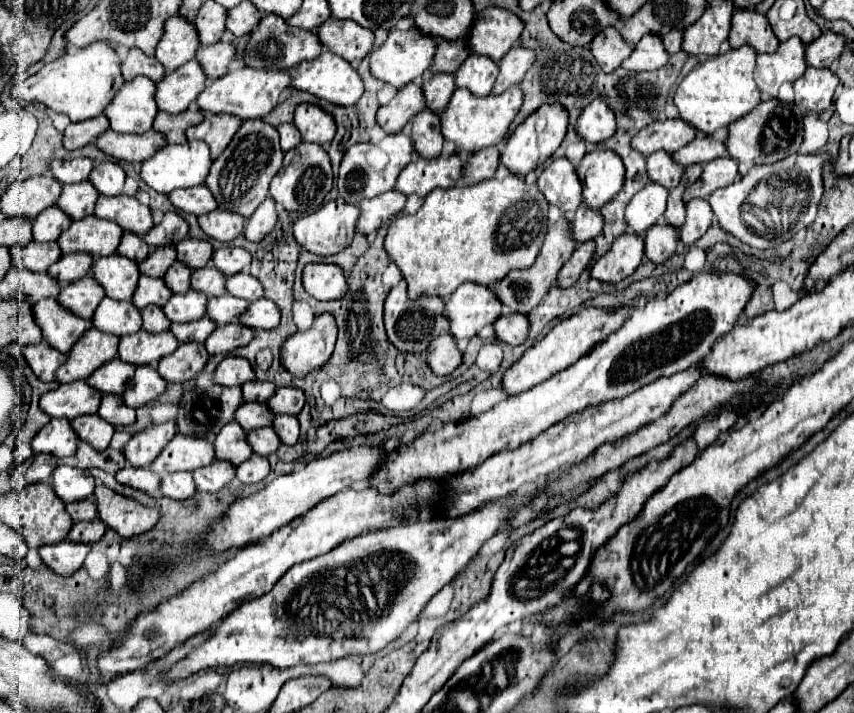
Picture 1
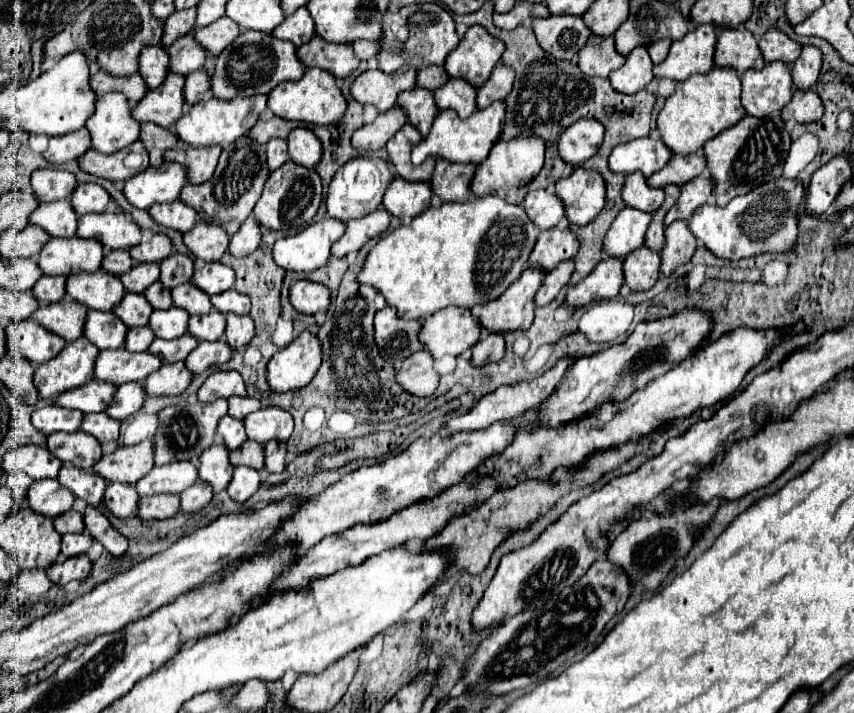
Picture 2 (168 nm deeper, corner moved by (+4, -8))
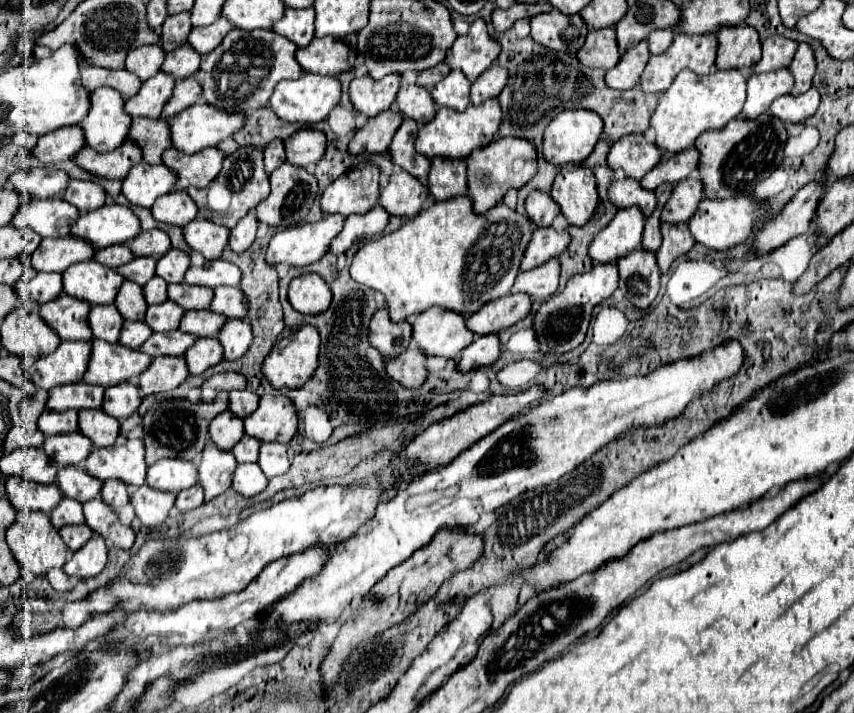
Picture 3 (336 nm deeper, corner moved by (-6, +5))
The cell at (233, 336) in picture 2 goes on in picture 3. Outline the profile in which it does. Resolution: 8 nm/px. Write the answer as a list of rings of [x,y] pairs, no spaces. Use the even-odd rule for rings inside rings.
[[[229,319],[217,339],[223,343],[225,359],[237,359],[251,347],[253,329],[247,319]]]

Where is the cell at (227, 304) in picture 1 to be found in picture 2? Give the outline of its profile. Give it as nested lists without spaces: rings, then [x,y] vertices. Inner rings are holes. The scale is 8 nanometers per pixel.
[[[211,310],[205,316],[191,316],[187,324],[187,332],[195,336],[199,342],[221,340],[225,332],[225,316],[217,310]]]

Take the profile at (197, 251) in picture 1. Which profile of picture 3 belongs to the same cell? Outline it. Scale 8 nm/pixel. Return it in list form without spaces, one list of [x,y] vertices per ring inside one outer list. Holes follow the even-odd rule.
[[[169,249],[169,253],[165,253],[159,263],[157,263],[157,275],[163,277],[169,283],[181,283],[187,269],[189,269],[189,255],[181,249]]]

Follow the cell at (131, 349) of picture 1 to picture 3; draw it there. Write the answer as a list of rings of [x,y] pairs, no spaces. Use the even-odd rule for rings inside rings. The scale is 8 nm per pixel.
[[[93,339],[91,361],[83,381],[111,387],[123,381],[137,381],[137,377],[151,365],[151,357],[139,349],[127,349],[117,343]]]

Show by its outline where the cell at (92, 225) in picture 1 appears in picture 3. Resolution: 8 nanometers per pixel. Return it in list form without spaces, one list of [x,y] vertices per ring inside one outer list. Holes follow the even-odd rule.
[[[65,235],[65,237],[43,239],[33,255],[22,253],[19,255],[19,260],[25,265],[33,265],[37,271],[63,273],[73,263],[93,259],[95,251],[97,249],[83,237]]]

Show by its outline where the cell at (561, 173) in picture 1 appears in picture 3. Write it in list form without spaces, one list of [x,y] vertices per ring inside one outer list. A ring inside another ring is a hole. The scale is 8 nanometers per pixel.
[[[531,191],[525,201],[525,207],[527,215],[531,217],[531,221],[535,221],[537,227],[547,227],[557,215],[561,215],[561,207],[545,191]]]

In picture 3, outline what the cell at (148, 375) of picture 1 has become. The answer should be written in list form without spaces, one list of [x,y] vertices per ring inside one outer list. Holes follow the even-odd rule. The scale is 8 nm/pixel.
[[[119,383],[113,385],[105,391],[105,401],[103,401],[103,409],[117,417],[119,421],[127,419],[131,413],[135,413],[141,405],[141,389],[137,383]]]

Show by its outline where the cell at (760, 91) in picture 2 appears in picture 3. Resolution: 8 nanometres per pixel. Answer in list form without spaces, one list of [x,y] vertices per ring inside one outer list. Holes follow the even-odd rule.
[[[789,67],[767,73],[753,73],[747,79],[747,101],[741,115],[747,119],[759,117],[769,109],[769,105],[777,97],[789,93],[791,89],[793,89],[793,75]]]

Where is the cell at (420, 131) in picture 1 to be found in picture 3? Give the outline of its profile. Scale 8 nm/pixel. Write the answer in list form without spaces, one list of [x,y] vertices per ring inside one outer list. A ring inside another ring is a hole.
[[[403,119],[403,123],[397,129],[389,149],[391,149],[393,163],[401,165],[407,173],[411,173],[413,177],[417,177],[417,179],[421,179],[425,183],[427,175],[429,175],[429,169],[431,169],[431,159],[429,157],[421,157],[421,153],[417,153],[415,147],[413,147],[417,131],[419,131],[419,123],[417,121]]]

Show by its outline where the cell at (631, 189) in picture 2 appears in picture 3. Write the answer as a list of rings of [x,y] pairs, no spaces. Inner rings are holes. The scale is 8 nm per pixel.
[[[623,177],[619,181],[615,181],[609,189],[609,201],[615,203],[619,209],[623,207],[631,207],[631,205],[639,205],[645,213],[645,217],[651,215],[651,211],[657,205],[657,197],[655,191],[645,189],[641,185],[641,181],[633,179],[633,177]]]

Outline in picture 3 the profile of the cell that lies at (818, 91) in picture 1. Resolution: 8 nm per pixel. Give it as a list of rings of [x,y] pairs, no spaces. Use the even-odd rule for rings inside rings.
[[[811,87],[807,93],[803,95],[783,95],[779,99],[775,99],[771,103],[771,109],[769,113],[783,119],[783,121],[791,121],[791,123],[797,123],[797,121],[805,121],[807,117],[811,117],[817,107],[821,103],[821,95],[819,95],[819,89],[817,87]]]

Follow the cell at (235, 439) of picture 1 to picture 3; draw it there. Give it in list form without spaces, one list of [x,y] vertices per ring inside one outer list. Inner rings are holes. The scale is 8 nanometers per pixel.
[[[213,443],[203,449],[203,457],[199,463],[199,483],[203,483],[205,501],[225,493],[231,487],[235,467],[237,461],[231,451],[223,451]]]

